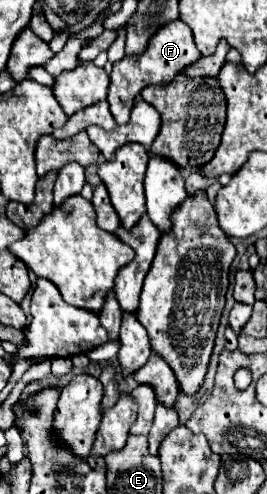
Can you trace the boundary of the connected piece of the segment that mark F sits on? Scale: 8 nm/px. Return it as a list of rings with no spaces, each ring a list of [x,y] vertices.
[[[172,20],[164,28],[160,28],[156,36],[152,36],[142,56],[126,56],[124,60],[116,62],[110,74],[110,92],[108,92],[108,104],[116,124],[128,124],[132,104],[146,86],[170,84],[176,78],[176,74],[184,72],[188,64],[196,64],[196,60],[200,60],[200,52],[194,44],[192,30],[182,20]]]

